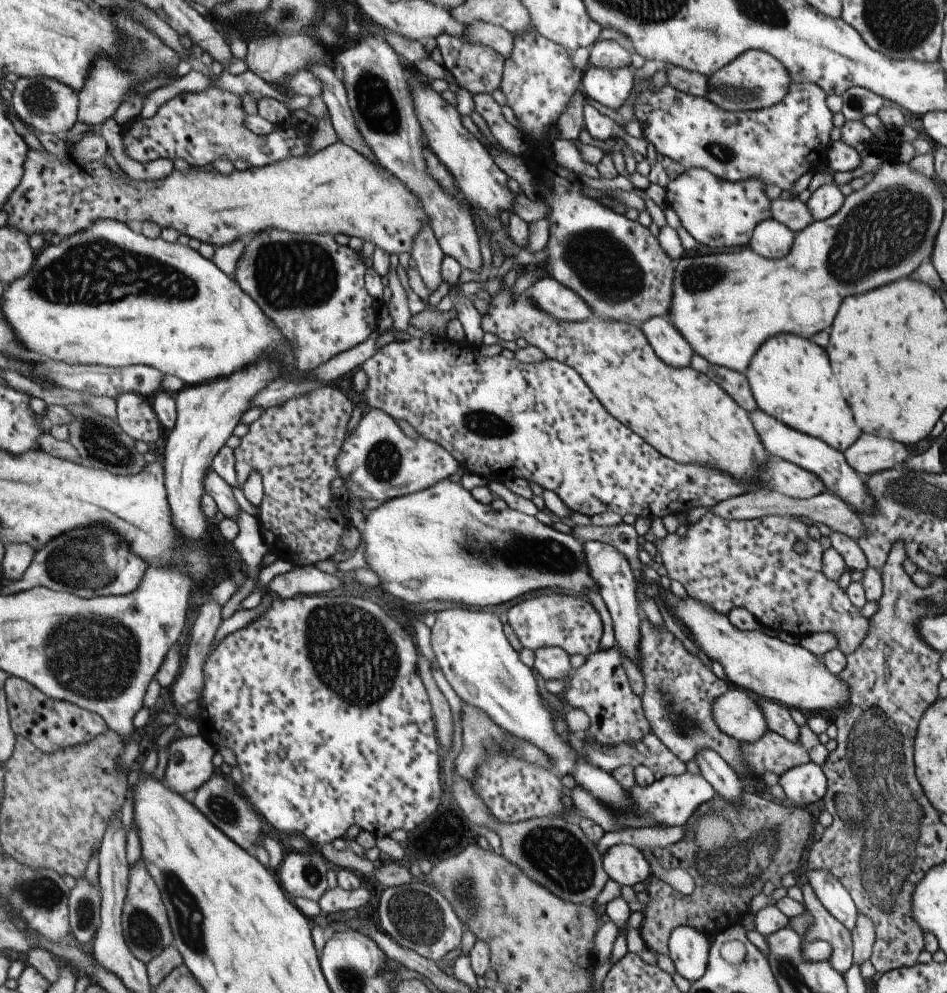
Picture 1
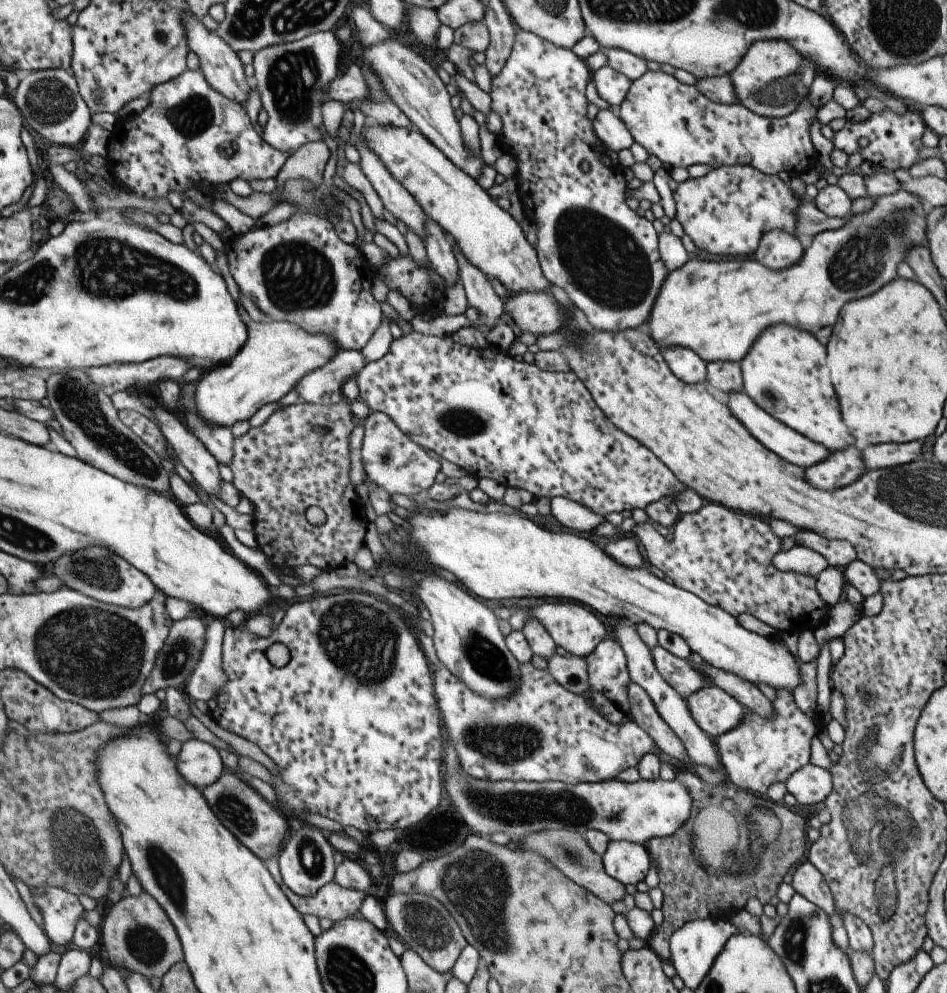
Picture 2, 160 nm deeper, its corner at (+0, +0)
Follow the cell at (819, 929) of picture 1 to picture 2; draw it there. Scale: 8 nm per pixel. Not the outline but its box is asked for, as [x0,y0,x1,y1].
[790,861,837,924]

